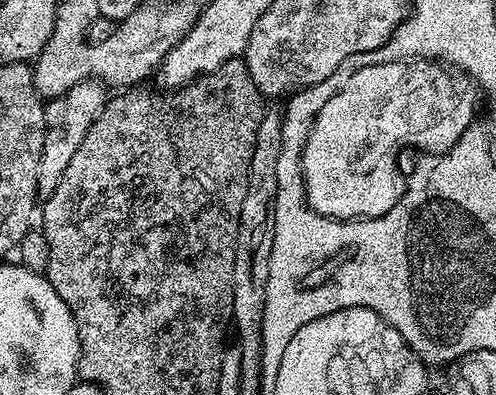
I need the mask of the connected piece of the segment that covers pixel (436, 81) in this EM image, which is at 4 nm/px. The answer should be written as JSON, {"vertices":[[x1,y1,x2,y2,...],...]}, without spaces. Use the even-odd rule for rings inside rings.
{"vertices":[[418,58,359,69,313,119,313,128,301,153,301,171,305,174,305,197,309,206,332,219,374,219,387,213,397,193,383,195,387,191,375,191,371,181,373,171,385,165,398,167,397,154,404,147,418,147,425,151,421,153,447,149,455,145,469,124,474,122,472,101,465,99,464,89,448,73,440,62]]}

